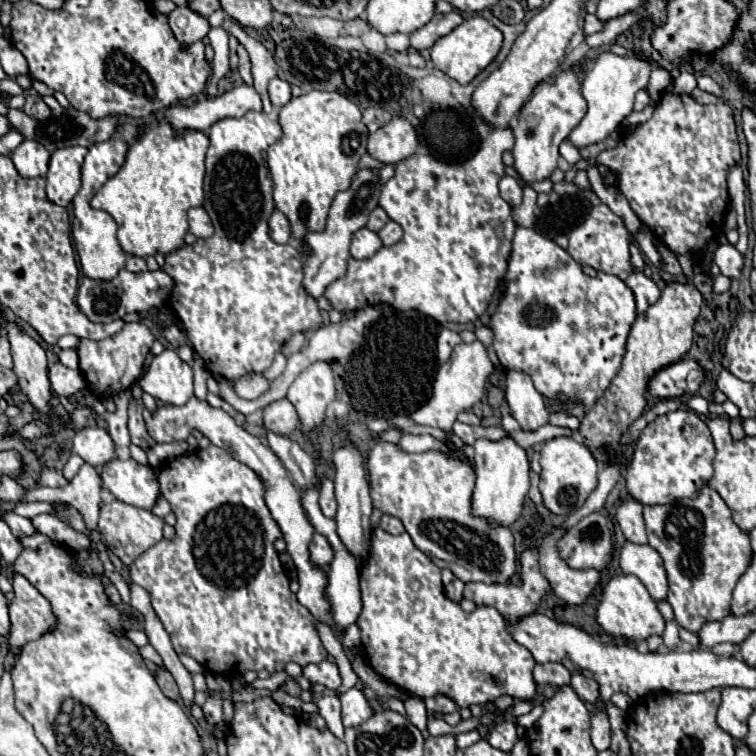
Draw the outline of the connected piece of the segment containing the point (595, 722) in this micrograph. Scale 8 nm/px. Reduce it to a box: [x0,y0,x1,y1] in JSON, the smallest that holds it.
[592,708,610,752]

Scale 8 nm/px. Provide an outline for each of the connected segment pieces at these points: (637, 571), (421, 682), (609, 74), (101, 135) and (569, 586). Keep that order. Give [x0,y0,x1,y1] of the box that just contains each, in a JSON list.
[[620,542,668,600],[358,528,536,708],[568,52,650,148],[8,96,116,152],[540,530,600,606]]

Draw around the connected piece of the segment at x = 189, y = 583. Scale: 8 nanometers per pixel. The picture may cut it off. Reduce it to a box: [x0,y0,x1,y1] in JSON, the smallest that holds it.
[130,444,328,680]

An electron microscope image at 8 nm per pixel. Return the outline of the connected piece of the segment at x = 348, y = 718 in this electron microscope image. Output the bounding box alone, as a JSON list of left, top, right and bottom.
[340,688,374,726]

